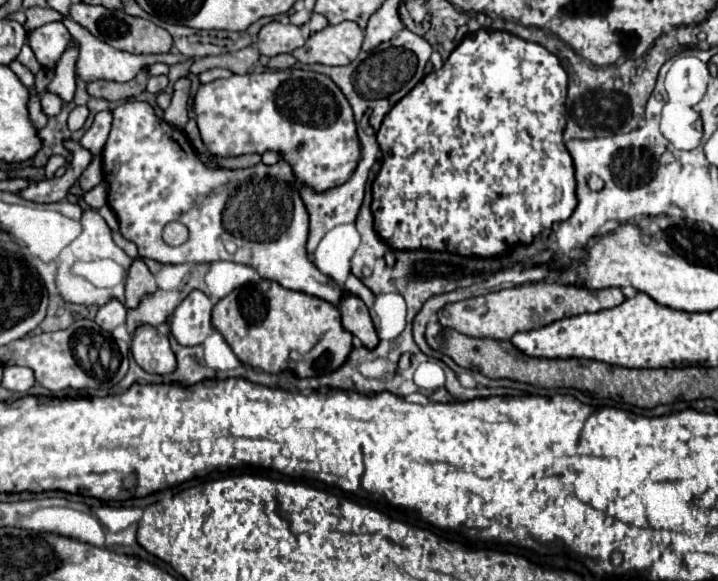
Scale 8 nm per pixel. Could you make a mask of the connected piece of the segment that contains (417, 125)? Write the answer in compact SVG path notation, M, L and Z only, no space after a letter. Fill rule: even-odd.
M478 30L464 38L450 58L444 62L440 70L432 70L404 100L400 100L392 112L384 118L384 124L378 130L378 144L382 148L382 170L378 172L372 186L372 214L374 228L386 240L386 244L394 250L448 250L462 256L498 256L508 250L508 242L512 238L512 246L516 242L532 242L544 228L550 228L554 222L566 220L576 208L576 180L574 180L574 164L562 142L562 132L566 128L566 90L568 78L560 60L548 52L544 46L536 42L522 40L504 30Z

